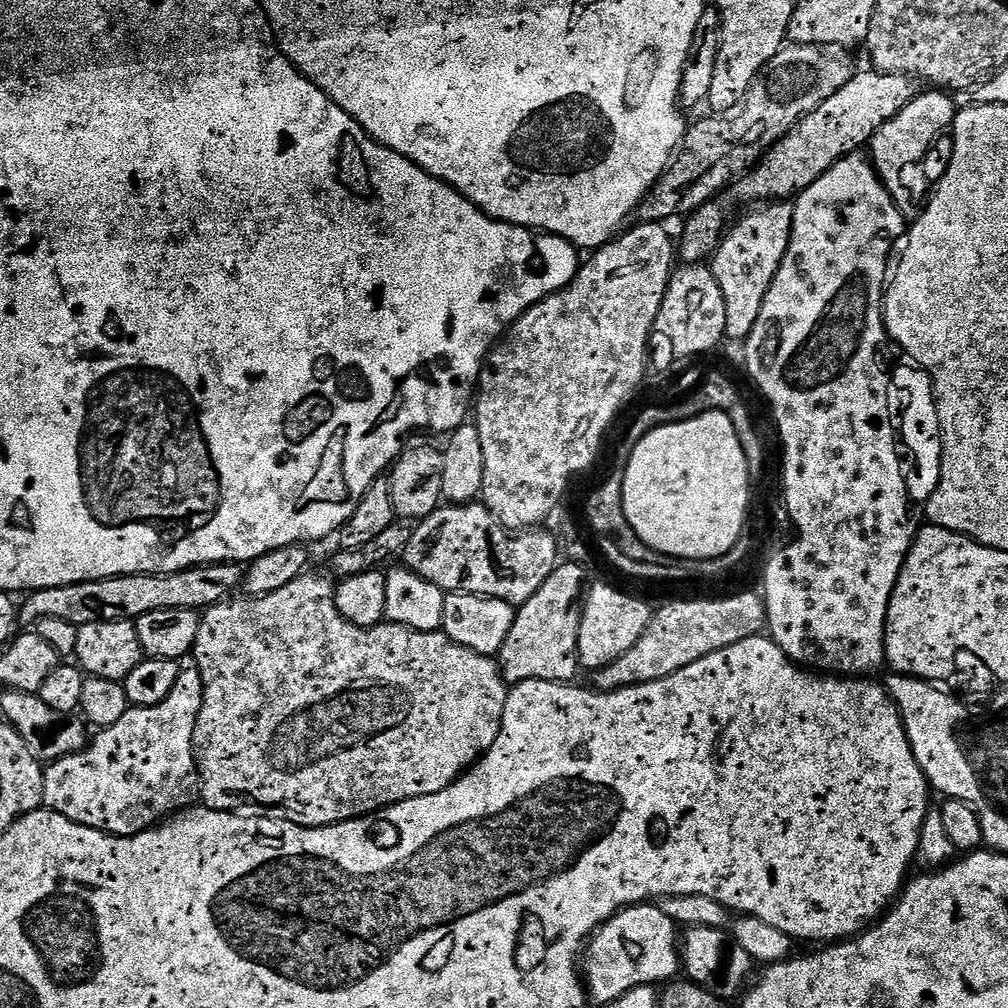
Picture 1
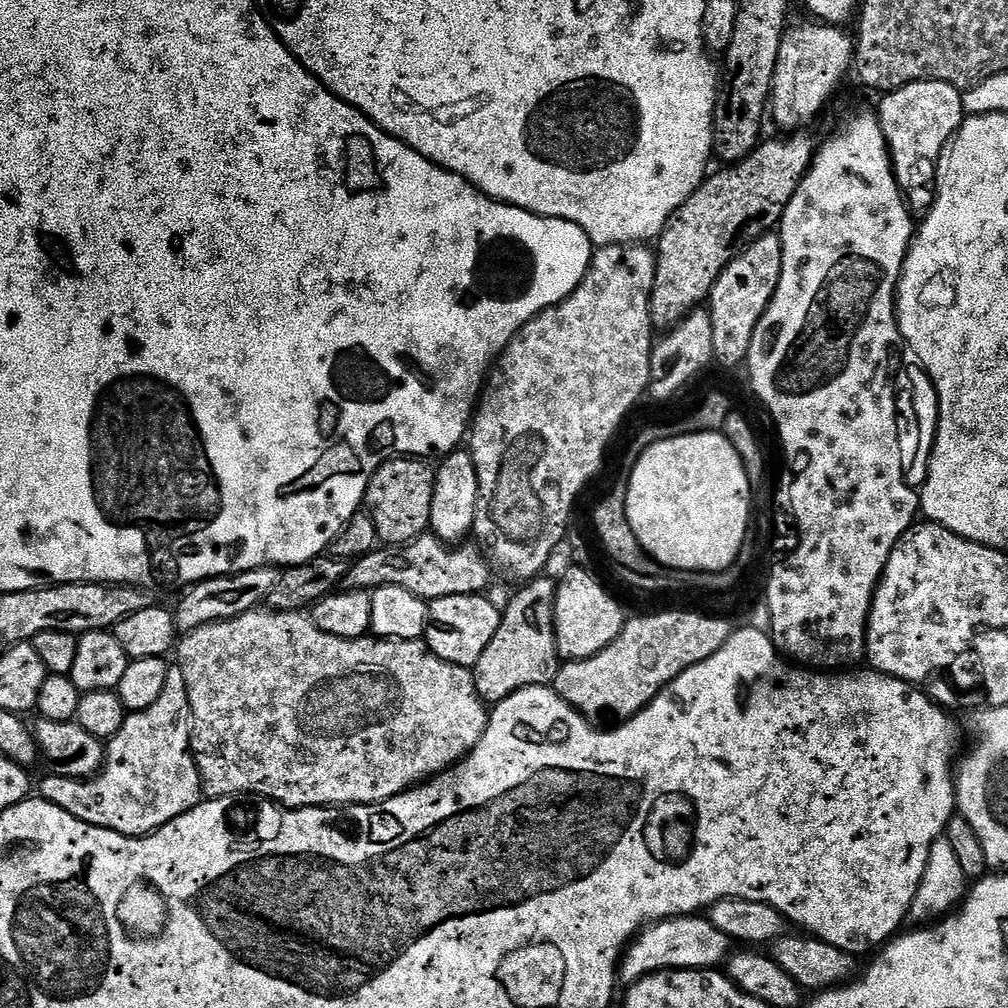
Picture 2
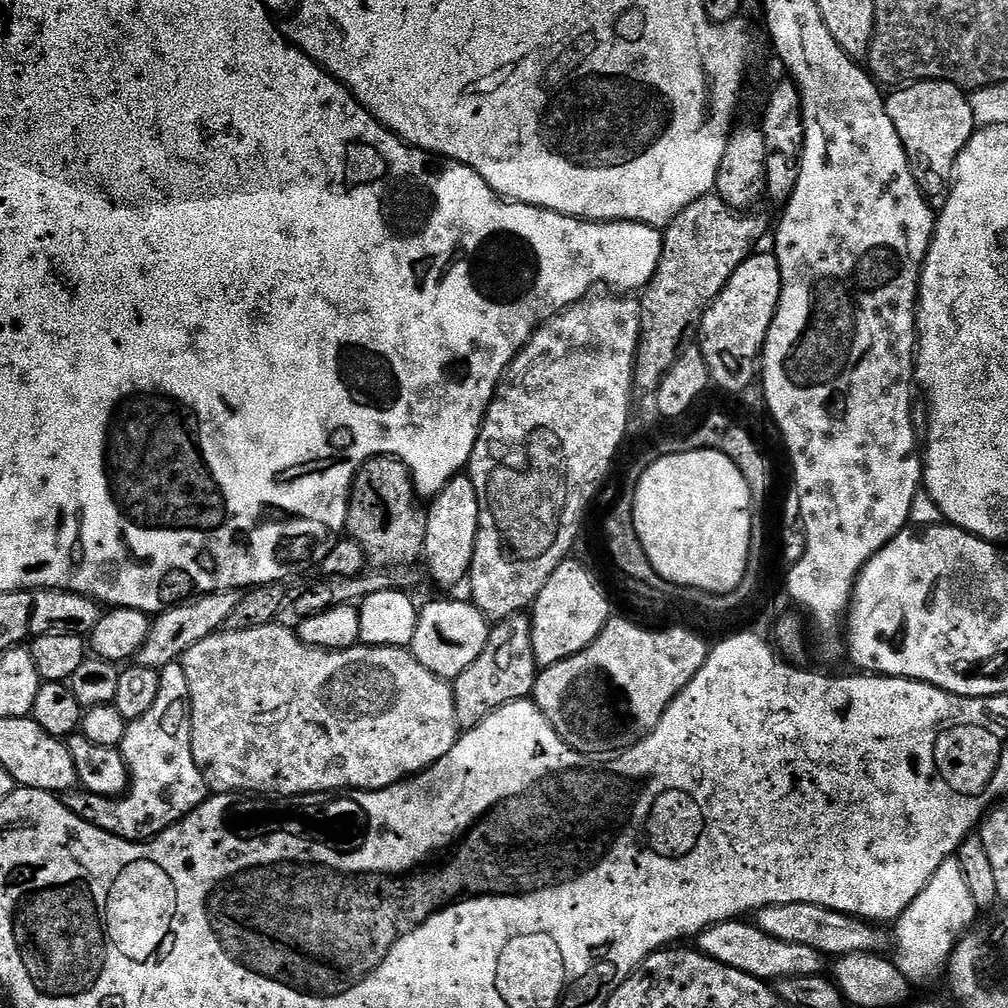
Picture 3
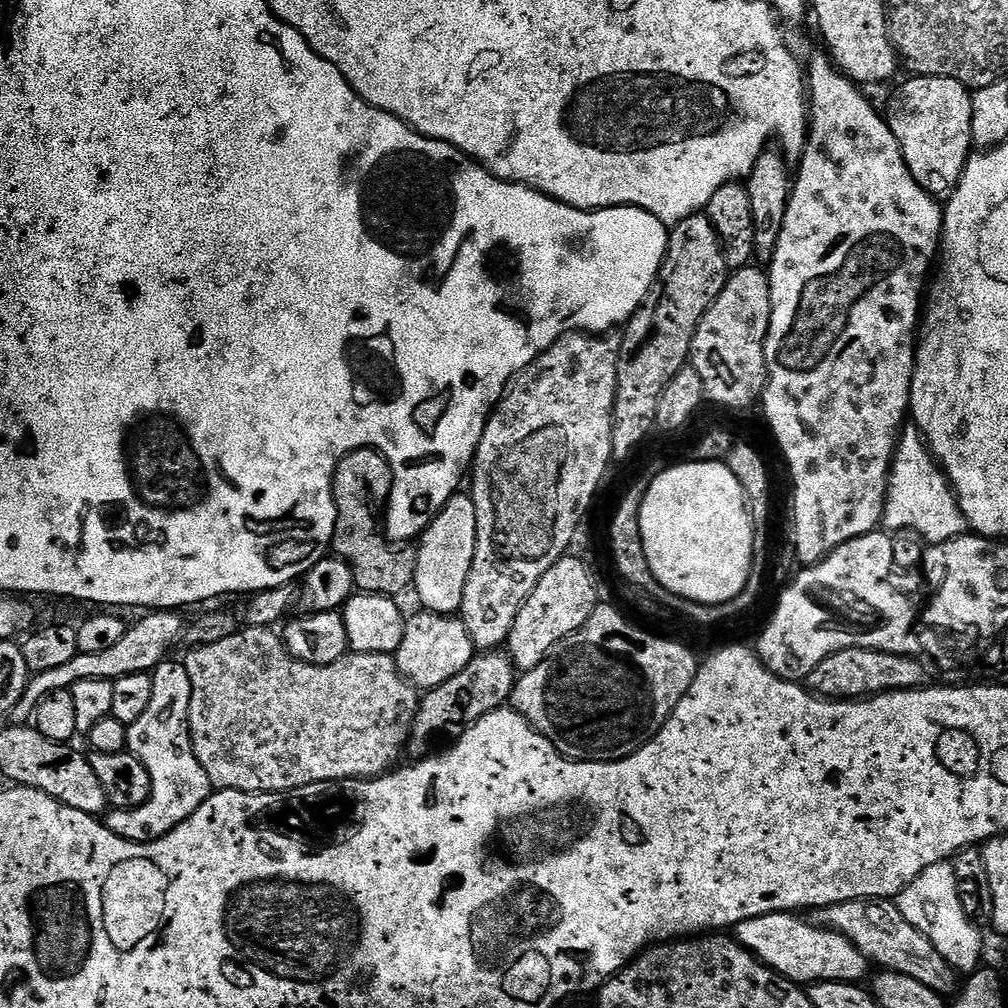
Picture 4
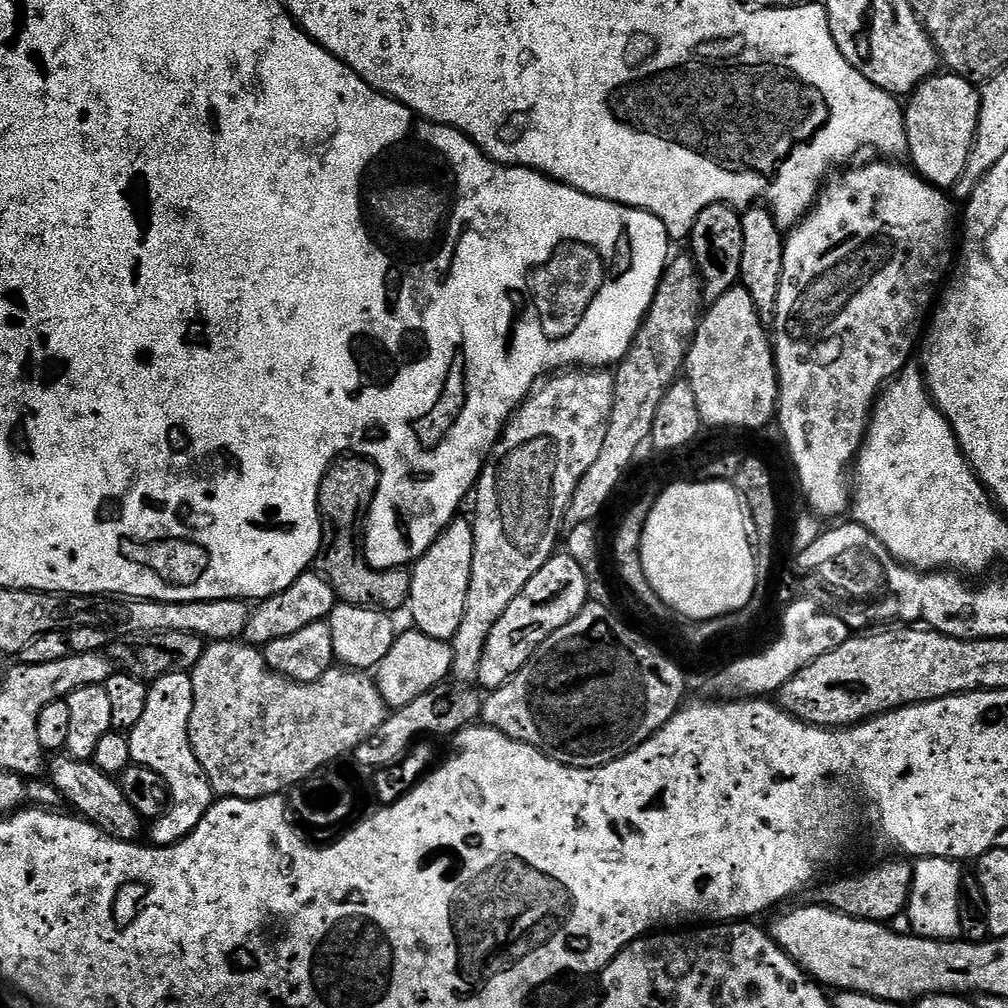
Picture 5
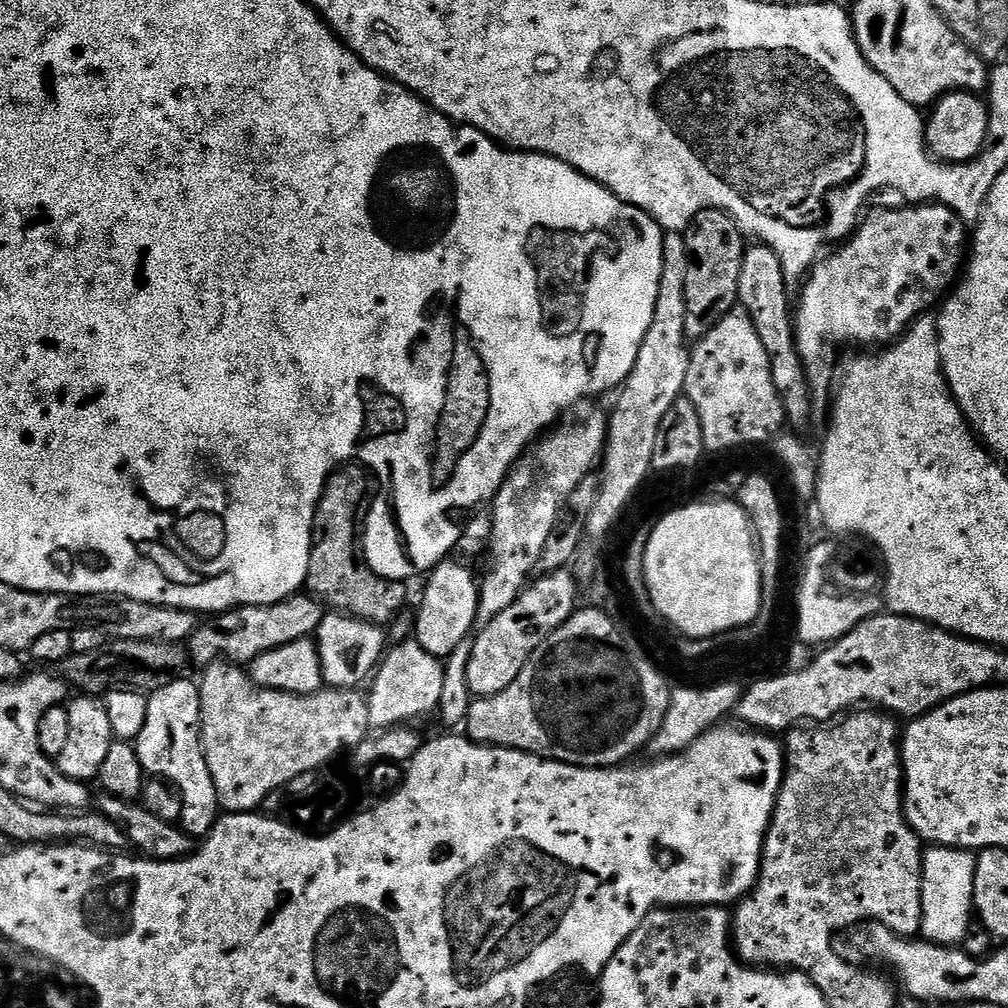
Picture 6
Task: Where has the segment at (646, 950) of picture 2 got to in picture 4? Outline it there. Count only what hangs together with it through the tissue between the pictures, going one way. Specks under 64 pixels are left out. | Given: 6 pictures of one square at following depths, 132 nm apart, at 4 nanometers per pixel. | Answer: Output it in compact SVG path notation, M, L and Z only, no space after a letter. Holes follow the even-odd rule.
M771 912L758 918L744 920L736 925L734 939L748 952L754 953L767 968L775 970L801 986L825 984L839 980L842 984L863 981L870 961L860 953L858 946L831 928L821 928L815 922L803 920L803 915L791 912Z

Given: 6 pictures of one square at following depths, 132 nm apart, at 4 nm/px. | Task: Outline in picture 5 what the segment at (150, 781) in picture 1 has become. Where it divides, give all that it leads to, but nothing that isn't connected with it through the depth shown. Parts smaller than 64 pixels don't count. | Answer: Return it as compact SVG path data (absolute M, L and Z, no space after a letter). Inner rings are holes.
M171 672L162 678L151 681L146 698L146 710L138 726L134 726L126 736L127 755L133 765L148 767L157 772L168 786L170 803L167 811L155 821L156 840L160 846L177 843L188 836L202 822L214 803L214 793L198 758L194 758L194 750L190 746L190 714L194 710L194 686L192 677L186 672Z

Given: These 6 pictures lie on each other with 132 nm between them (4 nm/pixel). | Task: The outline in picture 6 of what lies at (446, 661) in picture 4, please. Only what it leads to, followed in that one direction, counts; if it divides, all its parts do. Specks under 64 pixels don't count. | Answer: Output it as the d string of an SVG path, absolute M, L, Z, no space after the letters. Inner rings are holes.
M415 642L400 644L383 657L371 681L372 693L367 693L368 723L373 729L387 730L407 725L415 716L435 713L442 698L444 666L441 657L431 656Z

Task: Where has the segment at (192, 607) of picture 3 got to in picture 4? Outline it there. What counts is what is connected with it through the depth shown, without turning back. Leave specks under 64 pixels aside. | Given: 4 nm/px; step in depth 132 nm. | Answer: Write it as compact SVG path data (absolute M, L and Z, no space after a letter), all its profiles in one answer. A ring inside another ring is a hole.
M152 610L147 614L141 615L137 624L133 623L126 634L118 642L118 646L113 646L110 650L101 650L98 654L86 654L81 652L66 666L58 666L58 670L46 670L45 672L35 673L29 679L28 688L22 694L14 713L17 721L24 720L35 713L37 706L44 701L45 696L71 689L73 684L80 680L98 678L99 680L117 680L126 674L151 673L169 655L168 652L177 643L181 643L186 627L186 620L183 620L181 613L176 610Z

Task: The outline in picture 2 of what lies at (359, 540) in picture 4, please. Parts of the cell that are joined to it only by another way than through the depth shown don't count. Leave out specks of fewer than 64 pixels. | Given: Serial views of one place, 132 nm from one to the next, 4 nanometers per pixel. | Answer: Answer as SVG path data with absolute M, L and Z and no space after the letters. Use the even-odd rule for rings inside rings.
M396 456L385 460L384 465L372 475L364 495L364 504L378 530L381 545L411 544L429 531L434 506L436 468L428 464L431 463L419 456Z

